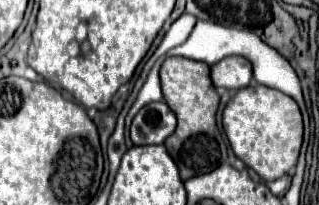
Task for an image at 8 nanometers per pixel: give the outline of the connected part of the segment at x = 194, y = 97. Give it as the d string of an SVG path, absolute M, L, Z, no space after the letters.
M167 58L161 66L161 90L165 104L177 116L175 134L167 138L165 148L175 160L181 178L189 180L193 176L207 174L215 170L219 164L227 162L227 144L221 138L215 122L215 114L219 108L219 94L211 84L209 66L205 62L189 58Z

